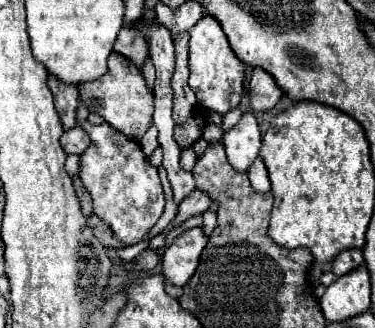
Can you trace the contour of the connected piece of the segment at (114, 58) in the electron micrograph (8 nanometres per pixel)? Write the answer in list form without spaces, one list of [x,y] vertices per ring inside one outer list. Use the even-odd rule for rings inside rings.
[[[110,53],[108,59],[108,73],[96,81],[82,83],[80,87],[80,101],[92,111],[102,115],[114,129],[122,131],[126,137],[138,141],[148,127],[152,125],[152,111],[154,111],[154,93],[146,87],[142,71],[128,63],[122,55]]]

